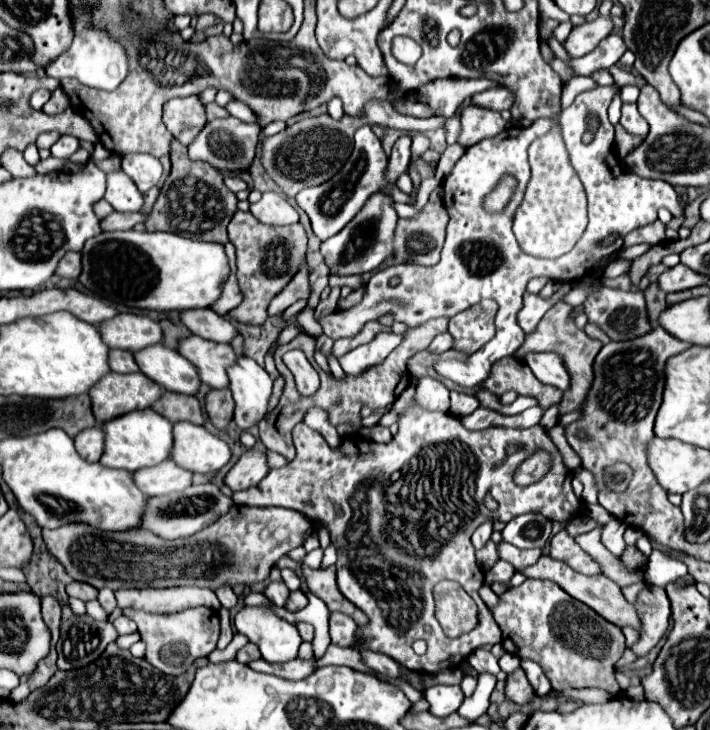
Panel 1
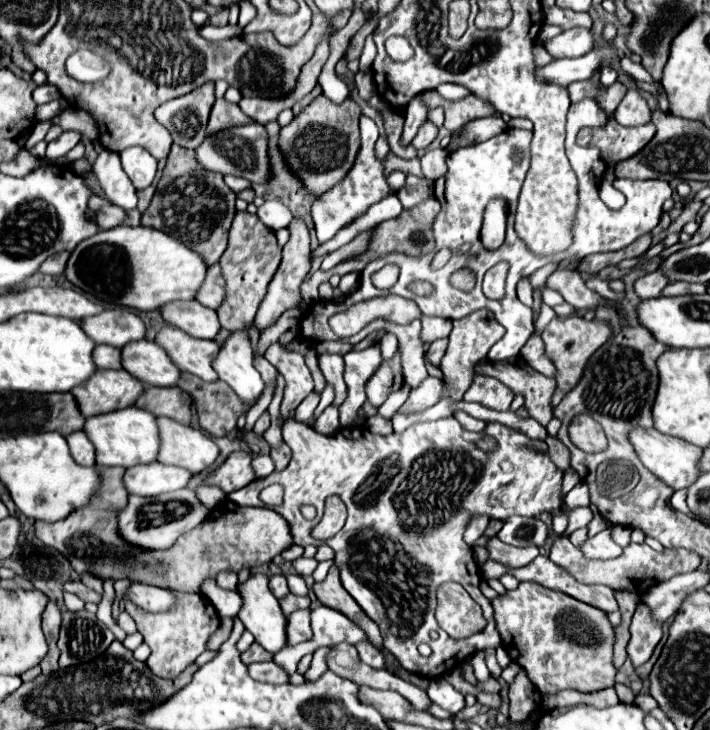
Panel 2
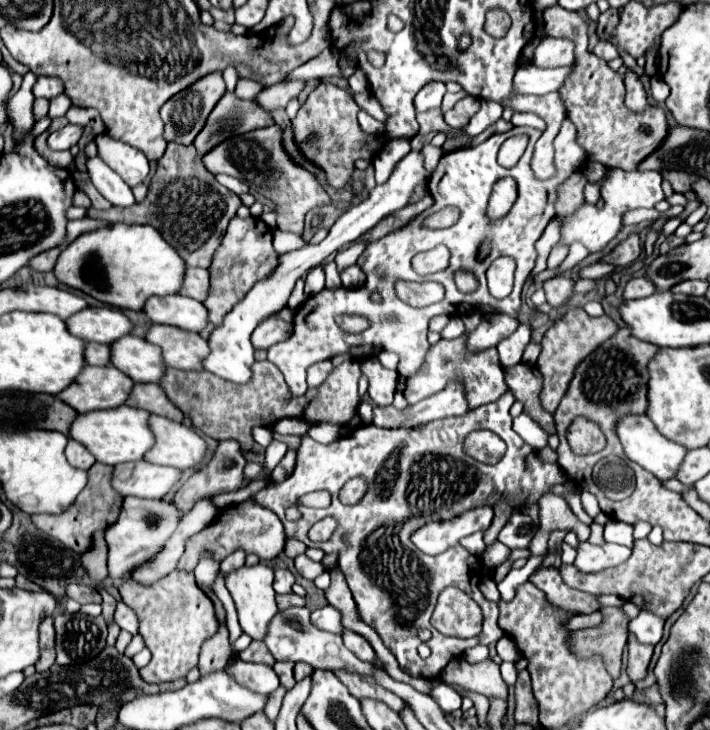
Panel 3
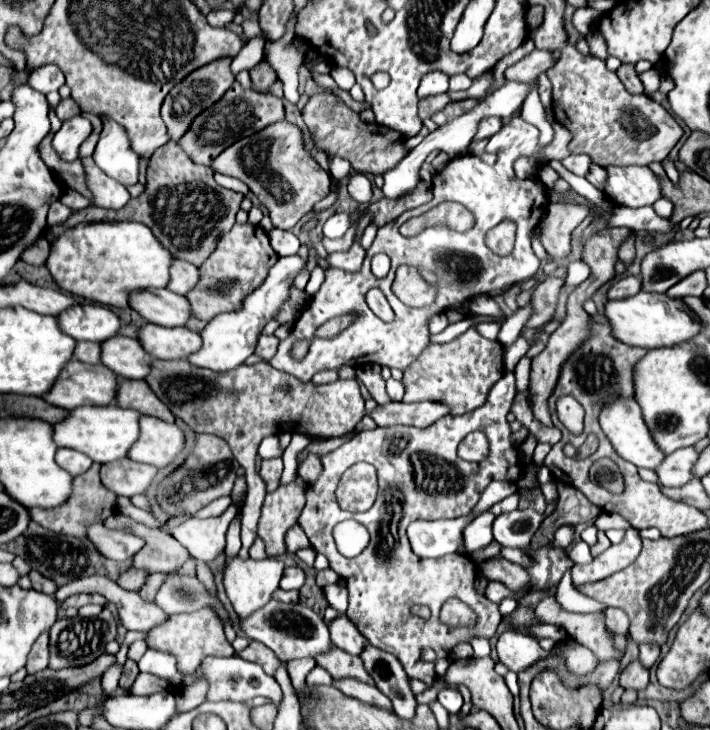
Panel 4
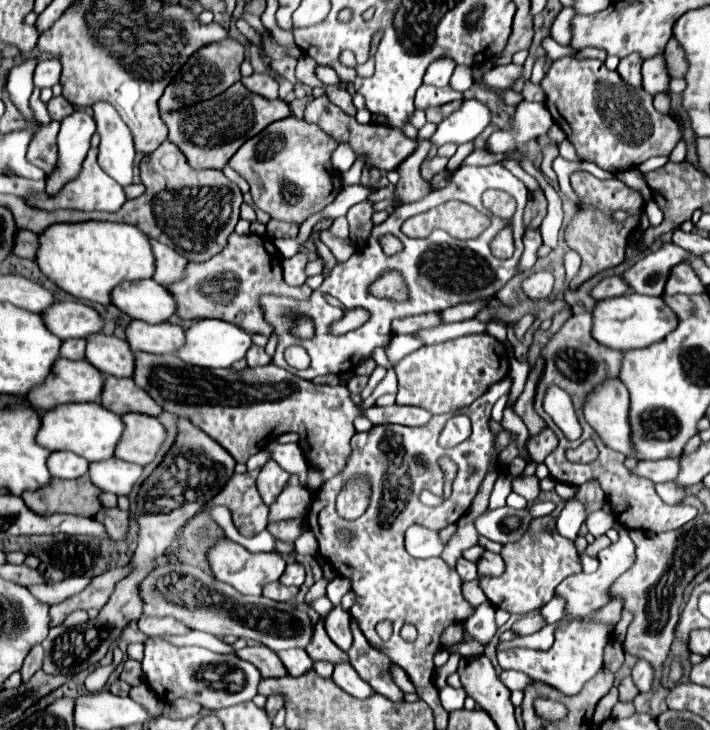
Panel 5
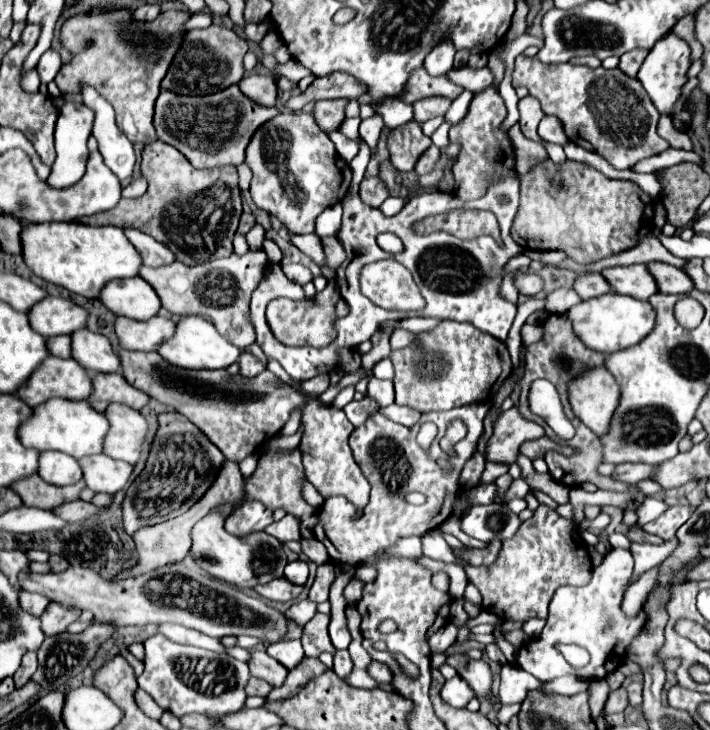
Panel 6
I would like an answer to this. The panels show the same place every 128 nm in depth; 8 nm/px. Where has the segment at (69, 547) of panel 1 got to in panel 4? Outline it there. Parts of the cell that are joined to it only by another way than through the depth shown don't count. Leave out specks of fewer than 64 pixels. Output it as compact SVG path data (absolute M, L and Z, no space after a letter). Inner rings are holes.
M92 464L88 468L88 472L80 474L74 478L74 490L72 490L72 496L58 508L50 508L50 510L44 510L44 508L32 508L30 510L30 518L40 524L42 528L46 530L52 530L52 532L64 532L68 536L74 536L74 538L86 538L86 530L90 524L96 524L96 522L104 522L104 518L108 516L114 516L118 512L118 506L116 506L116 494L110 492L108 488L104 488L104 484L100 482L100 464ZM296 478L296 482L280 486L278 490L266 494L262 516L258 520L258 536L266 544L268 556L286 554L284 536L288 528L296 524L296 518L304 508L304 488L306 482L302 482L302 478Z

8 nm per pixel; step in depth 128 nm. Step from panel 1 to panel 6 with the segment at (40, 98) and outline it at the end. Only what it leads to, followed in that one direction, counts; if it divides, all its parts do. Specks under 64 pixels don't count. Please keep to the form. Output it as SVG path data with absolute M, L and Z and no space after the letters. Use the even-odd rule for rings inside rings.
M54 50L44 52L44 56L40 58L40 62L36 66L42 84L52 82L56 78L56 74L60 72L60 66L62 66L62 60L60 60L60 54L58 52L54 52Z

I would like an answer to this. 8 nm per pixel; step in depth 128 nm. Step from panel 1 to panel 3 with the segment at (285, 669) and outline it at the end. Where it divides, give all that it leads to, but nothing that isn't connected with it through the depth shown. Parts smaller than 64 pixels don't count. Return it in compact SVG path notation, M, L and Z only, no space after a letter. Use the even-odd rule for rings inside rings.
M236 660L234 664L228 666L228 670L236 678L238 684L242 684L254 692L260 692L260 694L272 694L280 686L278 674L274 672L272 666Z

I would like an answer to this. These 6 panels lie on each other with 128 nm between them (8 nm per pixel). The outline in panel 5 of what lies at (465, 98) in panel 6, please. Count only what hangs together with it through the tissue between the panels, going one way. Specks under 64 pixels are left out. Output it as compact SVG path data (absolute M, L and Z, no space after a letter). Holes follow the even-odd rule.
M464 100L462 108L450 114L438 124L438 130L430 138L432 146L444 146L448 142L460 146L480 136L492 120L492 110L478 100Z

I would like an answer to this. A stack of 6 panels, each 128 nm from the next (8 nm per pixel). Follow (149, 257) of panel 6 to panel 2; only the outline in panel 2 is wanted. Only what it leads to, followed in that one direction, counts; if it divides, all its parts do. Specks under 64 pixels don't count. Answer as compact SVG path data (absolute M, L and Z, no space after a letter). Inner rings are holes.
M220 264L208 266L208 276L198 292L198 302L214 310L220 308L220 304L224 302L224 276L220 272Z

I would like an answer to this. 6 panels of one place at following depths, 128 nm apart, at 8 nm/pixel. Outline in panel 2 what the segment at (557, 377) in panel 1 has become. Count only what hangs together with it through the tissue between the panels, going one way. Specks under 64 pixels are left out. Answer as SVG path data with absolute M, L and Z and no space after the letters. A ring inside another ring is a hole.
M526 278L518 284L518 298L520 298L524 304L528 304L528 306L532 308L532 304L534 304L534 298L532 298L532 286L530 286L530 282L528 282ZM532 332L532 336L528 338L528 342L524 344L524 348L520 350L520 356L536 372L540 372L540 374L544 374L548 378L556 378L556 368L548 360L548 356L544 354L544 342L542 342L541 336L538 336L536 332Z

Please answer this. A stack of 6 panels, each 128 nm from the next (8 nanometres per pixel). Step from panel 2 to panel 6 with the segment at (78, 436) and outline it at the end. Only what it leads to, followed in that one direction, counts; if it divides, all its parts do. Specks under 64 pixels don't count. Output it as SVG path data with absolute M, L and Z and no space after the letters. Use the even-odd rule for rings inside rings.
M42 452L38 474L48 484L68 486L68 484L76 484L82 478L82 468L76 458L64 452Z

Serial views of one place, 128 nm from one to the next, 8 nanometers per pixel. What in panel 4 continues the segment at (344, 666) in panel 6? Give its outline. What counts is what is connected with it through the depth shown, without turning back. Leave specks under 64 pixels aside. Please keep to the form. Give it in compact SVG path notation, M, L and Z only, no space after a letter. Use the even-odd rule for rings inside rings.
M346 678L346 680L336 680L334 686L338 690L342 690L346 696L350 698L356 698L368 706L376 706L376 708L384 708L386 712L392 712L392 704L390 700L376 688L376 686L368 686L364 682L358 682L358 680L352 680L352 678Z

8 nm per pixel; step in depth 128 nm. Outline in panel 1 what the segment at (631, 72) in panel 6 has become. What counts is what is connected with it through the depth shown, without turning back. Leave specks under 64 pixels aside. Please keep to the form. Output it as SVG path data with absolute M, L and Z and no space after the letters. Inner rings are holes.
M624 104L622 106L620 124L632 136L646 136L648 134L648 122L640 116L640 112L636 110L636 104Z

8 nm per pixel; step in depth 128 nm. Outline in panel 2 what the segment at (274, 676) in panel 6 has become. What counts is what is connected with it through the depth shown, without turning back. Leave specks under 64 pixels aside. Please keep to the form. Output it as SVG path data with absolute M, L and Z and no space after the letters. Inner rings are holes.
M252 644L246 652L242 652L242 662L244 664L252 664L252 662L264 662L264 660L272 660L272 654L268 654L260 644Z

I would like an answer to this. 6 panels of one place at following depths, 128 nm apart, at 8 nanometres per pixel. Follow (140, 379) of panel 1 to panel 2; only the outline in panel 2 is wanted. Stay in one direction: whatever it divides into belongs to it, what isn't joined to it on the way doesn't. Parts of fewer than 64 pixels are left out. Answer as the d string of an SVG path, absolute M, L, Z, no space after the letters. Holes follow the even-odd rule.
M98 370L90 380L72 388L86 418L128 408L136 404L140 392L144 384L126 370Z

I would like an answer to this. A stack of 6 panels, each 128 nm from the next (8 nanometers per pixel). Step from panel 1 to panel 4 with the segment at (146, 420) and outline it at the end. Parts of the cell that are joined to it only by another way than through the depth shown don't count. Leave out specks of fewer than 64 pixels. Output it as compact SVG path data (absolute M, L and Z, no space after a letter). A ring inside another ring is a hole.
M80 406L70 412L70 416L54 426L54 442L62 448L74 448L90 456L98 464L108 464L128 456L128 448L140 438L140 412L120 408L120 406Z

